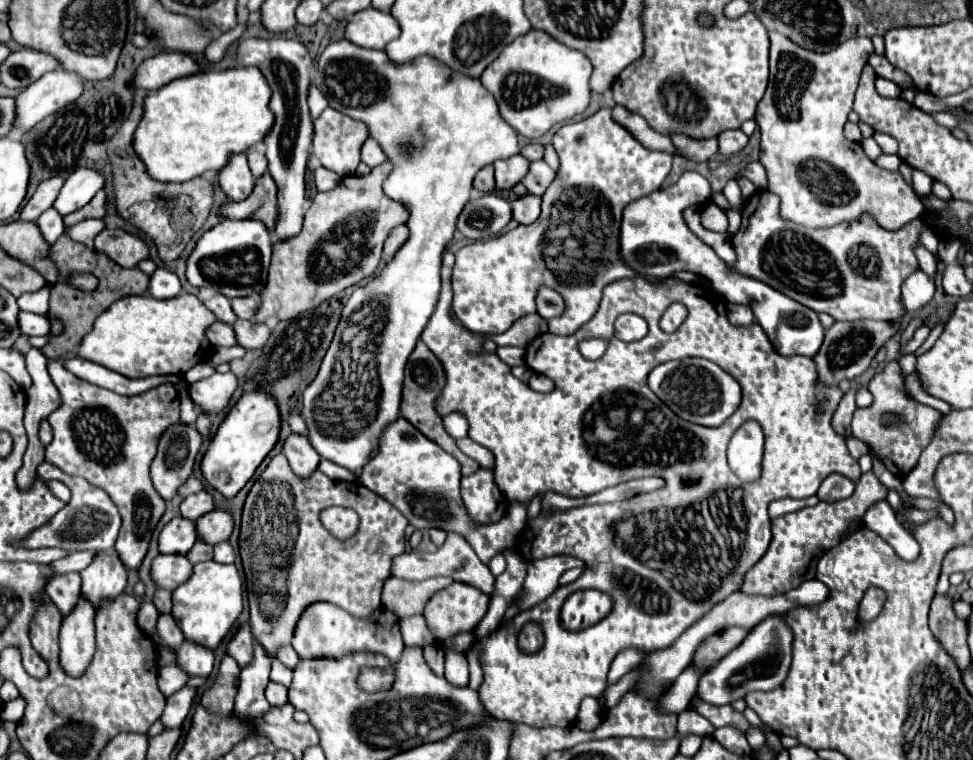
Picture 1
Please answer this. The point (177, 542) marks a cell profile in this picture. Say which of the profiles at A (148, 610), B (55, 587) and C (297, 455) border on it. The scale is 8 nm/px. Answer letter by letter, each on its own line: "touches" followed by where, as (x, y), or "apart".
A: apart
B: apart
C: apart

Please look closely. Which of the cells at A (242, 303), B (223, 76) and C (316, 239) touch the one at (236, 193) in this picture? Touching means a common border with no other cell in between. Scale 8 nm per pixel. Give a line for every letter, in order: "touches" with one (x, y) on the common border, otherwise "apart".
A: apart
B: touches (229, 160)
C: apart

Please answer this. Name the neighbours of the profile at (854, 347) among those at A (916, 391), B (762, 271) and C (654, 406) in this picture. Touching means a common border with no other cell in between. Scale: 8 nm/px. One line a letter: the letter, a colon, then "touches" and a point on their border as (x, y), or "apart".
A: apart
B: touches (867, 318)
C: touches (818, 375)

